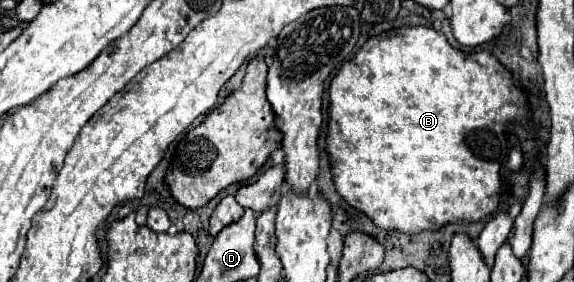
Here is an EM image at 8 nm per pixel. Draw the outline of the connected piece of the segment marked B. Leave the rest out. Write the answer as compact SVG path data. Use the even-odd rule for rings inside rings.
M400 27L386 31L382 35L370 37L358 53L340 67L336 77L330 81L330 107L328 107L328 133L326 133L326 151L330 155L332 165L332 179L338 195L354 209L362 211L366 217L374 221L380 229L392 229L400 233L420 233L420 231L436 231L446 223L462 221L480 221L486 215L498 211L498 169L500 161L496 159L482 159L492 157L492 135L505 136L510 122L520 121L526 123L528 107L524 91L514 85L510 73L492 57L488 51L464 51L452 47L442 33L430 27Z

